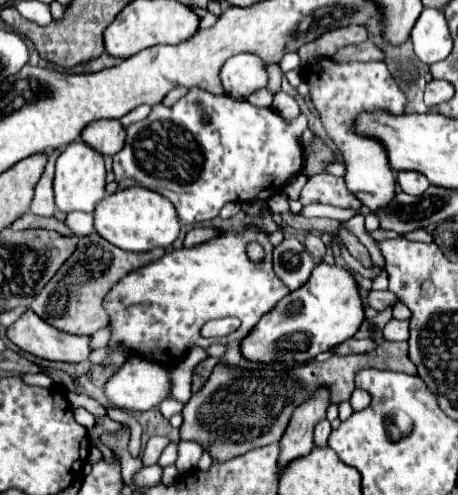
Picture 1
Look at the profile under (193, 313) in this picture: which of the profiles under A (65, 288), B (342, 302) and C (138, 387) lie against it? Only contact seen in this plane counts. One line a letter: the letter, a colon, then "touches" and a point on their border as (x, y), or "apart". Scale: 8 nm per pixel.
A: touches (120, 279)
B: touches (254, 326)
C: touches (149, 358)

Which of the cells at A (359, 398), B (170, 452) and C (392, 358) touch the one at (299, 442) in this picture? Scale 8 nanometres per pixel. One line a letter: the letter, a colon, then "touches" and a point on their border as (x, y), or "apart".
A: apart
B: apart
C: touches (303, 402)

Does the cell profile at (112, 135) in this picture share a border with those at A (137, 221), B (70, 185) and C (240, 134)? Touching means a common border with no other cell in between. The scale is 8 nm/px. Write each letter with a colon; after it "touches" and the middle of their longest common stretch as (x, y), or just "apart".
A: apart
B: touches (90, 147)
C: touches (123, 144)

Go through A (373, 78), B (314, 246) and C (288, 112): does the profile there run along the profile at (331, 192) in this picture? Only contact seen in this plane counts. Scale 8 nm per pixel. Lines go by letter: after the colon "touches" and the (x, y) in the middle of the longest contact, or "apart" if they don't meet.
A: touches (351, 192)
B: apart
C: apart

